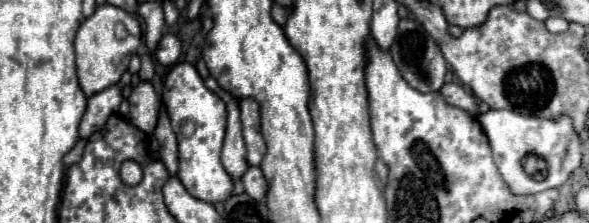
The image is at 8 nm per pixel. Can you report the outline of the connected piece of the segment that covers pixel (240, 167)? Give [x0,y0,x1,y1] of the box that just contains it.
[205,76,248,181]

